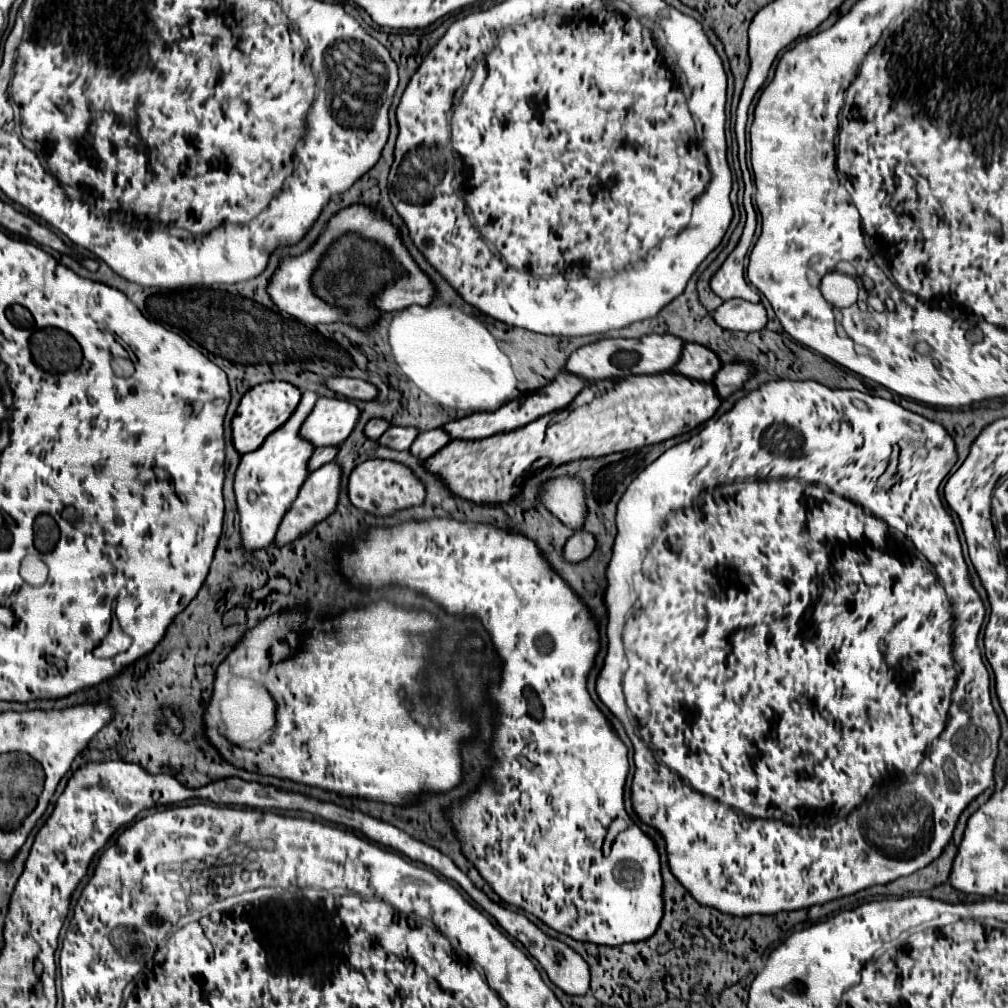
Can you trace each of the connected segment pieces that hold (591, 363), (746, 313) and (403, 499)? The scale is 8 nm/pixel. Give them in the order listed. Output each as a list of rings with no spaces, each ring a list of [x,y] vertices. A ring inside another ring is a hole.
[[[643,336],[641,340],[629,340],[629,338],[611,338],[611,340],[599,340],[587,346],[581,346],[575,350],[563,370],[567,374],[579,376],[587,380],[589,384],[597,380],[615,380],[625,376],[641,376],[641,374],[661,374],[667,372],[673,364],[677,364],[681,354],[681,340],[675,336]]]
[[[729,300],[713,312],[713,320],[729,332],[755,332],[765,328],[767,312],[761,302],[753,304],[745,300]]]
[[[365,460],[365,462],[357,464],[351,470],[349,484],[347,484],[347,496],[349,496],[349,502],[355,508],[359,508],[359,510],[363,510],[367,514],[393,516],[399,510],[423,504],[425,488],[413,476],[413,472],[407,466],[399,464],[399,462],[391,462],[391,460]]]

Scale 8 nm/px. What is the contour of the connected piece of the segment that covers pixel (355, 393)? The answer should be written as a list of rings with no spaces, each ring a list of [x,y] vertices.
[[[329,376],[325,380],[325,386],[333,390],[335,394],[341,394],[345,398],[353,400],[373,400],[377,396],[377,390],[373,384],[357,378],[343,378],[343,376]]]

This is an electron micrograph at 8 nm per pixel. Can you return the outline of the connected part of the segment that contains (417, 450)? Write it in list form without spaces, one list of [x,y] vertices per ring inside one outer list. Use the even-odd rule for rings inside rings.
[[[427,430],[427,432],[419,432],[417,438],[413,440],[413,444],[409,446],[409,452],[415,458],[425,460],[427,456],[433,456],[437,450],[441,450],[447,442],[451,442],[451,438],[441,430]]]

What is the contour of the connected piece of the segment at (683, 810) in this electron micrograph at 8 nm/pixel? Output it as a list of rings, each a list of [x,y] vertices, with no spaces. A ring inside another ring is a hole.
[[[771,380],[771,382],[767,382],[767,384],[763,384],[763,386],[759,386],[759,388],[757,388],[757,390],[751,390],[751,392],[749,392],[749,394],[745,394],[745,396],[743,396],[743,398],[739,398],[739,400],[737,400],[737,402],[735,402],[735,406],[733,406],[733,408],[731,408],[731,410],[729,410],[729,412],[725,412],[725,414],[721,414],[721,416],[719,416],[719,418],[717,418],[717,420],[715,420],[715,422],[711,422],[711,424],[707,424],[707,426],[705,426],[705,428],[703,428],[703,430],[701,430],[701,432],[699,432],[699,434],[695,434],[695,436],[691,436],[691,438],[689,438],[689,440],[685,440],[685,442],[681,442],[681,444],[677,444],[677,446],[671,446],[671,448],[669,448],[669,450],[665,450],[665,452],[663,452],[663,454],[661,454],[661,456],[659,456],[659,458],[657,458],[657,460],[655,460],[655,462],[651,462],[651,464],[649,464],[649,468],[643,468],[643,470],[641,470],[641,472],[639,472],[639,474],[637,474],[637,476],[635,476],[635,478],[633,478],[633,480],[631,480],[631,484],[629,484],[629,486],[627,486],[627,490],[625,490],[625,494],[623,494],[623,496],[621,496],[621,500],[619,500],[619,504],[617,504],[617,514],[615,514],[615,522],[617,522],[617,536],[615,536],[615,544],[613,544],[613,552],[611,552],[611,560],[609,560],[609,566],[607,566],[607,584],[611,584],[611,586],[609,586],[609,588],[607,588],[607,592],[605,592],[605,594],[603,594],[603,602],[605,602],[605,606],[607,606],[607,656],[605,656],[605,662],[603,662],[603,668],[601,668],[601,672],[599,672],[599,676],[597,676],[597,684],[595,684],[595,690],[597,690],[597,696],[599,696],[599,700],[601,700],[601,702],[603,702],[603,704],[605,704],[605,706],[607,706],[607,708],[609,708],[609,710],[611,710],[611,714],[615,714],[615,716],[617,716],[617,720],[619,720],[619,722],[621,722],[621,724],[623,724],[623,728],[625,728],[625,731],[626,731],[626,733],[627,733],[627,735],[628,735],[628,737],[629,737],[629,740],[631,740],[631,742],[633,742],[633,750],[635,750],[635,754],[633,754],[633,760],[635,760],[635,774],[633,774],[633,784],[631,784],[631,792],[633,792],[633,794],[631,794],[631,802],[633,802],[633,810],[635,810],[635,814],[637,814],[637,816],[639,816],[639,820],[641,820],[641,822],[645,822],[645,824],[647,824],[647,826],[651,826],[651,828],[655,828],[655,830],[657,830],[657,832],[659,832],[659,834],[661,834],[661,836],[663,836],[663,840],[665,840],[665,850],[667,850],[667,862],[669,862],[669,868],[671,868],[671,872],[673,872],[673,876],[675,876],[675,878],[677,878],[677,880],[679,880],[679,882],[681,882],[681,886],[683,886],[683,888],[685,888],[685,890],[687,890],[687,892],[689,892],[689,894],[691,894],[691,896],[693,896],[693,898],[695,898],[695,900],[697,900],[697,902],[699,902],[699,904],[701,904],[701,906],[709,906],[709,908],[715,908],[715,910],[719,910],[719,912],[723,912],[723,914],[731,914],[731,916],[753,916],[753,914],[777,914],[777,912],[783,912],[783,910],[785,910],[785,912],[791,912],[791,910],[801,910],[801,908],[811,908],[811,906],[815,906],[815,904],[825,904],[825,902],[831,902],[831,900],[835,900],[835,898],[843,898],[843,896],[849,896],[849,894],[855,894],[855,892],[859,892],[859,890],[865,890],[865,888],[869,888],[869,886],[877,886],[877,884],[889,884],[889,882],[893,882],[893,880],[897,880],[897,878],[903,878],[903,876],[909,876],[909,874],[913,874],[913,872],[917,872],[917,870],[921,870],[921,868],[925,868],[925,866],[929,866],[929,864],[931,864],[931,862],[933,862],[933,860],[935,860],[935,858],[939,858],[939,856],[941,856],[941,852],[943,852],[943,850],[945,850],[945,846],[947,846],[947,844],[949,844],[949,840],[951,840],[951,836],[953,836],[953,830],[955,830],[955,824],[957,824],[957,820],[959,820],[959,816],[961,816],[961,812],[963,812],[963,810],[965,810],[965,808],[967,808],[967,806],[969,806],[969,802],[971,802],[971,800],[975,800],[975,798],[977,798],[977,796],[979,796],[979,794],[981,794],[981,792],[985,792],[985,790],[987,790],[987,788],[991,788],[991,786],[995,786],[995,780],[993,780],[993,768],[995,768],[995,758],[997,758],[997,752],[999,752],[999,750],[997,750],[997,742],[999,742],[999,736],[1001,736],[1001,728],[999,728],[999,720],[997,720],[997,714],[995,714],[995,710],[993,710],[993,704],[991,704],[991,696],[989,696],[989,672],[987,672],[987,668],[985,668],[985,664],[983,664],[983,660],[981,660],[981,652],[979,652],[979,646],[977,646],[977,634],[979,634],[979,628],[981,628],[981,622],[983,622],[983,616],[985,616],[985,608],[983,608],[983,602],[981,602],[981,596],[979,596],[979,592],[977,592],[977,590],[975,590],[975,588],[973,588],[973,584],[971,584],[971,580],[969,580],[969,570],[967,570],[967,564],[965,564],[965,560],[963,560],[963,552],[961,552],[961,542],[959,542],[959,538],[957,538],[957,528],[955,528],[955,524],[953,524],[953,518],[951,518],[951,514],[949,514],[949,512],[947,512],[947,510],[945,510],[945,508],[943,508],[943,502],[941,502],[941,498],[939,498],[939,484],[941,484],[941,482],[943,482],[943,478],[945,478],[945,476],[947,476],[947,474],[949,474],[949,470],[951,470],[951,468],[953,468],[953,464],[955,464],[955,462],[957,462],[957,452],[955,452],[955,442],[953,442],[953,438],[951,438],[951,436],[949,436],[949,434],[947,434],[947,432],[945,432],[945,428],[943,428],[943,426],[941,426],[941,424],[937,424],[937,422],[931,422],[931,420],[927,420],[927,418],[923,418],[923,416],[919,416],[919,414],[913,414],[913,412],[909,412],[909,410],[905,410],[905,408],[901,408],[901,406],[899,406],[899,404],[895,404],[895,402],[889,402],[889,400],[886,400],[886,399],[883,399],[883,398],[880,398],[880,397],[877,397],[877,396],[871,396],[871,394],[869,394],[869,393],[863,393],[863,392],[860,392],[860,391],[859,391],[859,390],[853,390],[853,389],[837,389],[837,388],[827,388],[827,386],[823,386],[823,384],[819,384],[819,382],[815,382],[815,380],[799,380],[799,382],[795,382],[795,380]],[[913,440],[917,440],[917,442],[919,442],[919,444],[925,444],[925,452],[927,452],[927,456],[923,456],[923,458],[921,458],[921,456],[917,456],[917,454],[915,454],[915,448],[913,448]],[[893,444],[897,444],[897,446],[899,446],[899,448],[901,448],[901,452],[899,452],[899,466],[897,466],[897,480],[895,480],[895,484],[891,484],[891,486],[877,486],[877,480],[879,480],[879,476],[881,476],[881,474],[883,474],[883,472],[885,472],[885,468],[887,468],[887,464],[889,464],[889,454],[891,454],[891,446],[893,446]],[[631,582],[633,582],[633,588],[635,588],[635,594],[637,594],[637,600],[635,600],[635,604],[633,604],[633,608],[631,608],[631,612],[629,612],[629,606],[631,606],[631,602],[629,602],[629,592],[627,592],[627,584],[631,584]],[[929,686],[931,686],[931,698],[933,698],[933,700],[935,700],[935,702],[937,702],[937,704],[939,704],[939,708],[937,708],[937,710],[935,710],[935,714],[937,714],[937,712],[939,712],[939,714],[947,714],[947,724],[945,724],[945,720],[931,720],[931,718],[929,718],[929,716],[933,716],[933,712],[931,712],[931,714],[929,714],[929,712],[927,712],[927,710],[923,710],[923,700],[921,700],[921,698],[925,698],[925,696],[927,696],[927,698],[929,698],[929,694],[927,694],[927,692],[929,692]],[[889,774],[897,774],[897,776],[905,776],[905,778],[907,778],[907,776],[913,776],[913,774],[915,774],[915,776],[913,776],[913,788],[911,788],[911,784],[907,784],[907,782],[905,782],[905,784],[903,784],[903,780],[897,780],[897,782],[895,782],[895,784],[893,784],[893,786],[889,786],[889,790],[887,790],[887,788],[885,788],[885,790],[883,790],[883,792],[877,792],[877,788],[879,788],[879,786],[881,786],[881,782],[883,782],[883,778],[885,778],[885,776],[889,776]]]

